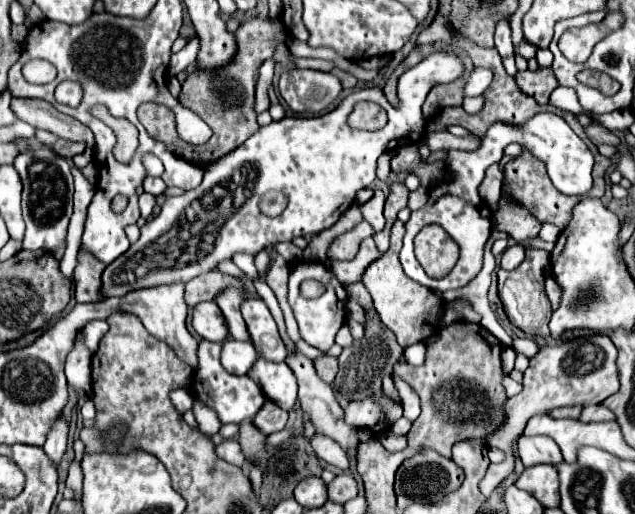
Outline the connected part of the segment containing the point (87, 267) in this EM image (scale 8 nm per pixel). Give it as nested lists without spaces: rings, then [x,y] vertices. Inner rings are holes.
[[[79,249],[77,267],[73,271],[75,281],[75,299],[79,301],[101,301],[101,273],[105,265],[99,259],[93,259],[87,251]]]

